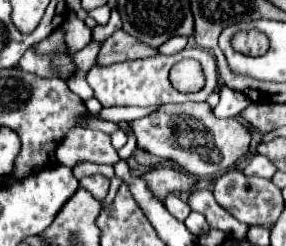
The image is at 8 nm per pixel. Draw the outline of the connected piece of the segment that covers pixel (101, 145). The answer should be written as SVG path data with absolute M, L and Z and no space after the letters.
M82 127L70 131L68 141L59 145L56 158L59 164L72 169L78 165L78 161L114 165L120 159L106 133L94 133Z

